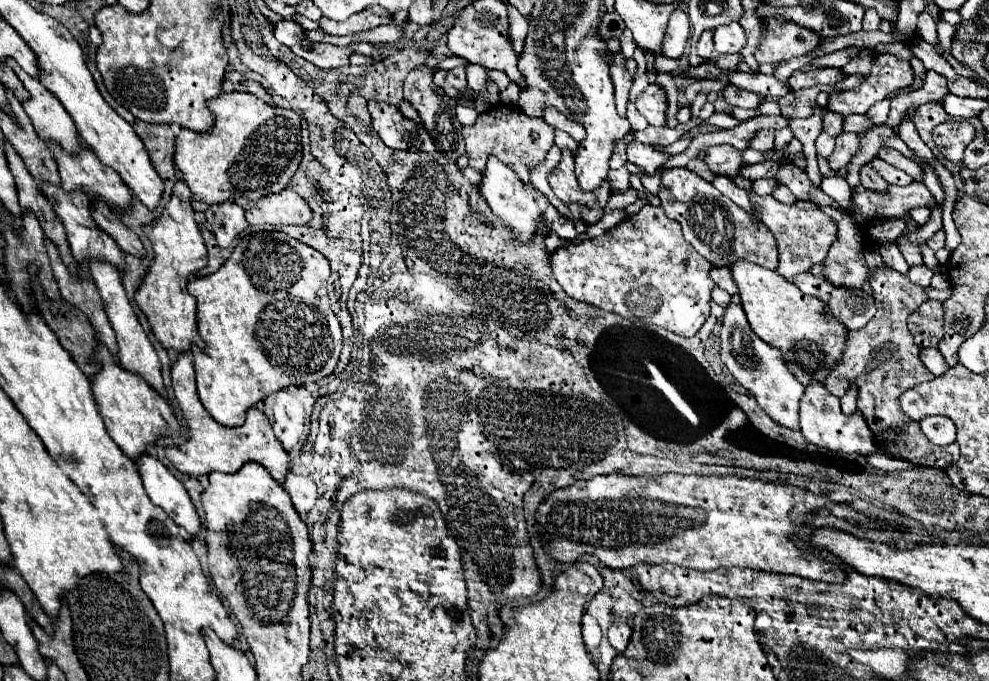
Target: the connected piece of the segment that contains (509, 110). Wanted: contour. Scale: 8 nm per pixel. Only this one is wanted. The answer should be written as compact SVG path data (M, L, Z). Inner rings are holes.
M498 103L498 105L492 105L488 111L480 113L472 127L464 125L462 137L466 141L468 163L472 169L484 173L488 155L494 155L502 163L506 163L510 169L514 169L516 175L520 177L520 181L528 185L530 183L530 171L546 159L548 151L554 145L554 127L550 127L542 117L528 117L520 107ZM532 131L538 133L538 139L530 137Z

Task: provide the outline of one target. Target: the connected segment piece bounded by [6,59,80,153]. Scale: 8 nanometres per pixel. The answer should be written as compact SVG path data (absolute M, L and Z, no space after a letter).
M6 59L6 63L12 67L12 71L18 75L22 85L30 93L30 99L22 103L22 107L28 113L38 137L44 141L54 139L62 143L66 151L76 153L80 145L78 133L68 111L58 103L58 97L46 91L46 87L42 87L38 79L26 75L24 71L18 71L18 63L14 63L14 59Z

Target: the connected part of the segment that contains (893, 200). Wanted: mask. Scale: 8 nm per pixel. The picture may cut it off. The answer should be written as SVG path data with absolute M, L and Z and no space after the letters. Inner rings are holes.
M910 183L906 187L890 185L890 189L886 193L874 193L874 191L868 191L868 189L864 189L860 185L856 195L852 197L850 213L852 215L864 215L860 219L874 219L876 215L892 219L892 217L906 217L916 207L934 207L934 205L936 205L936 199L934 199L934 195L930 193L930 189L924 183Z

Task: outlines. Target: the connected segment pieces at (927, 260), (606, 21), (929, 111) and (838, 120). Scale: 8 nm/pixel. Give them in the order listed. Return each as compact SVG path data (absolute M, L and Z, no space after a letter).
M920 245L920 249L922 249L922 255L924 255L924 265L930 267L934 273L940 273L942 265L940 265L938 259L934 257L934 251L932 251L928 245Z
M606 13L602 23L600 23L600 31L598 33L600 33L600 37L604 41L608 41L610 37L620 37L624 33L624 29L626 29L626 25L622 23L622 19L616 13Z
M929 102L926 105L920 105L916 109L916 115L914 115L914 123L916 123L916 129L919 133L922 141L932 149L932 152L935 157L942 161L942 164L951 172L955 173L959 171L959 167L939 153L936 143L932 140L932 129L937 125L948 121L950 115L948 115L940 102Z
M822 109L822 131L830 137L838 137L844 131L844 117L830 109Z

